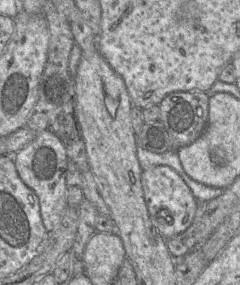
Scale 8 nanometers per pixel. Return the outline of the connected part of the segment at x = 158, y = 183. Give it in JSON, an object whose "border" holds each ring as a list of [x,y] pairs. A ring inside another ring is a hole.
{"border":[[[158,165],[143,170],[141,183],[150,219],[161,236],[166,240],[171,239],[191,225],[199,201],[173,168]]]}

